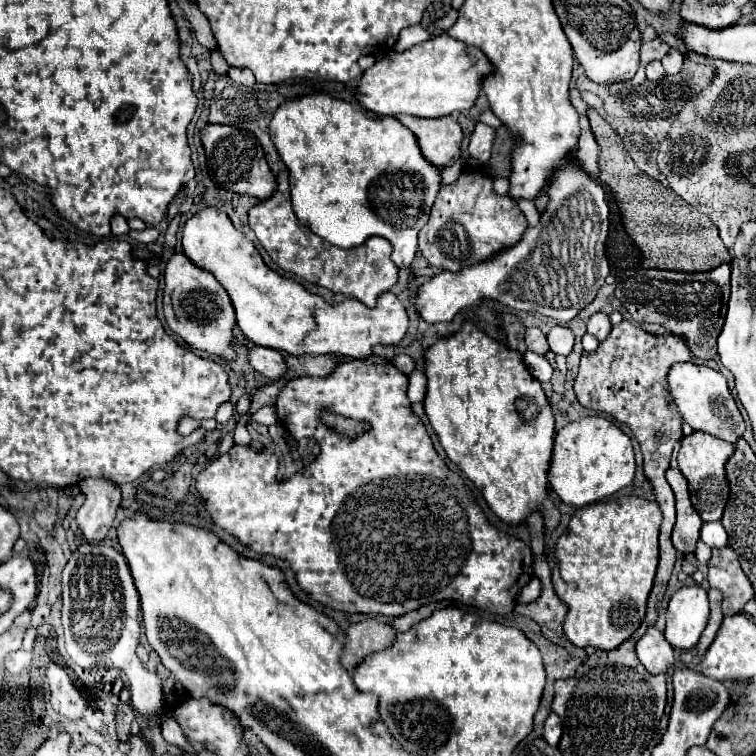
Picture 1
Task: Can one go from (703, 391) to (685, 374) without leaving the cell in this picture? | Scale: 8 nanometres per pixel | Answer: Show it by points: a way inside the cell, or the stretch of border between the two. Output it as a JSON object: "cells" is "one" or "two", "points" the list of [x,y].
{"cells":"one","points":[[697,380]]}

